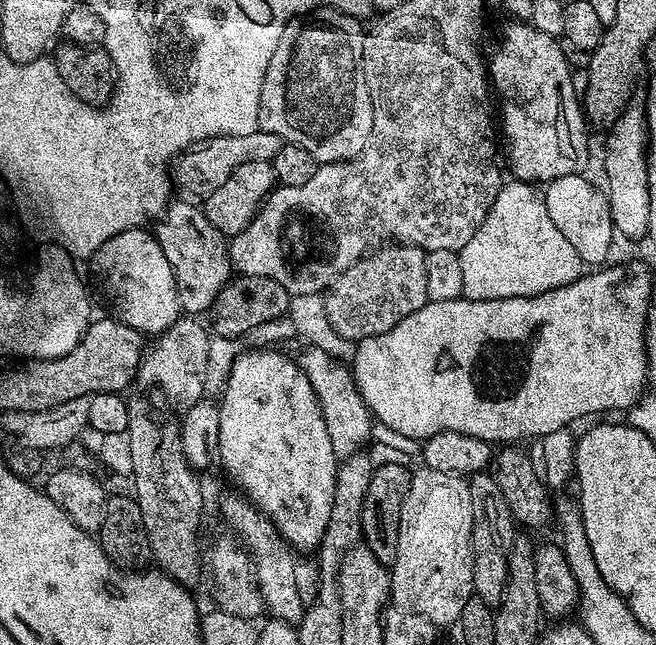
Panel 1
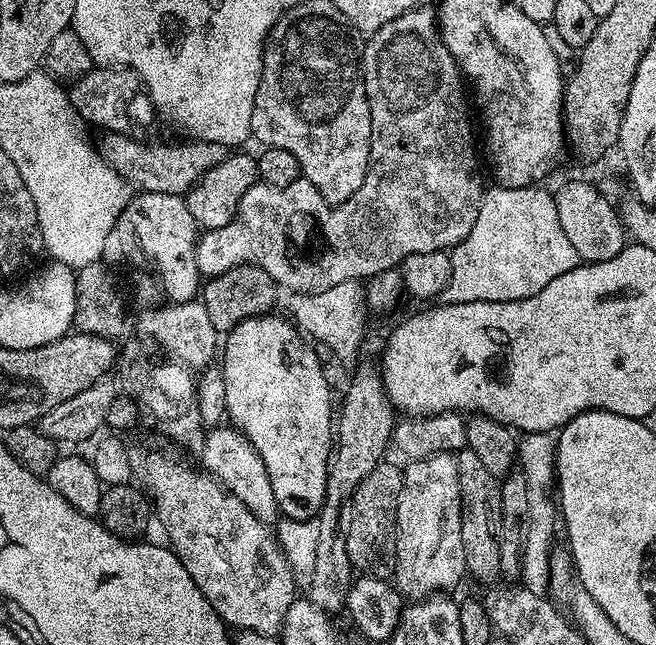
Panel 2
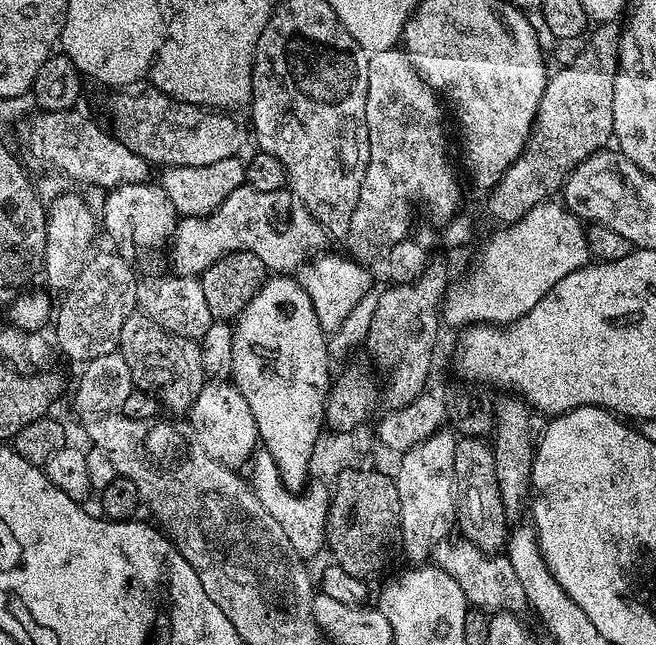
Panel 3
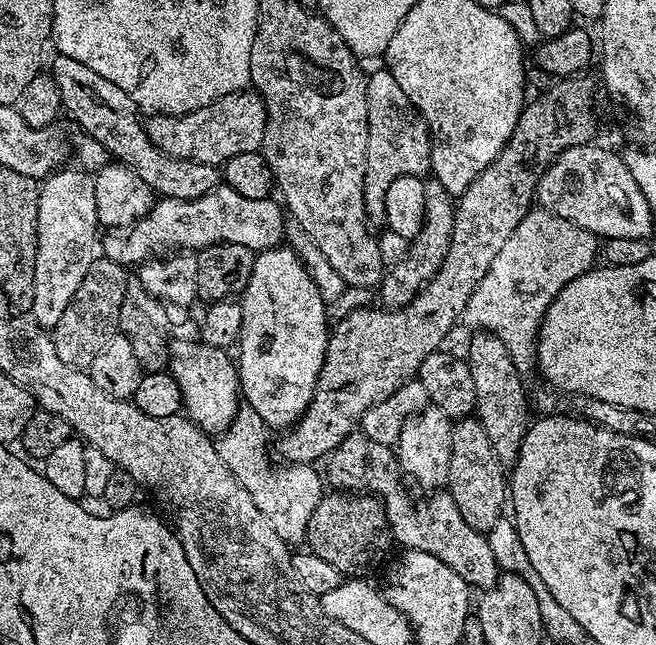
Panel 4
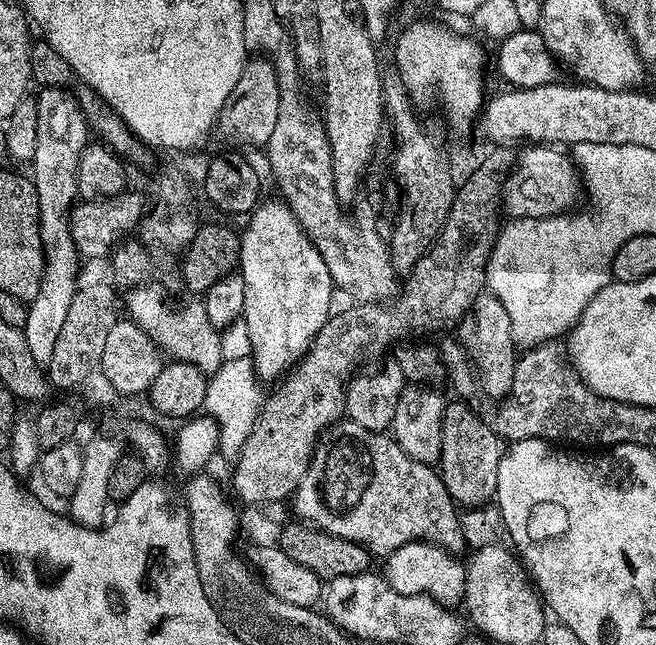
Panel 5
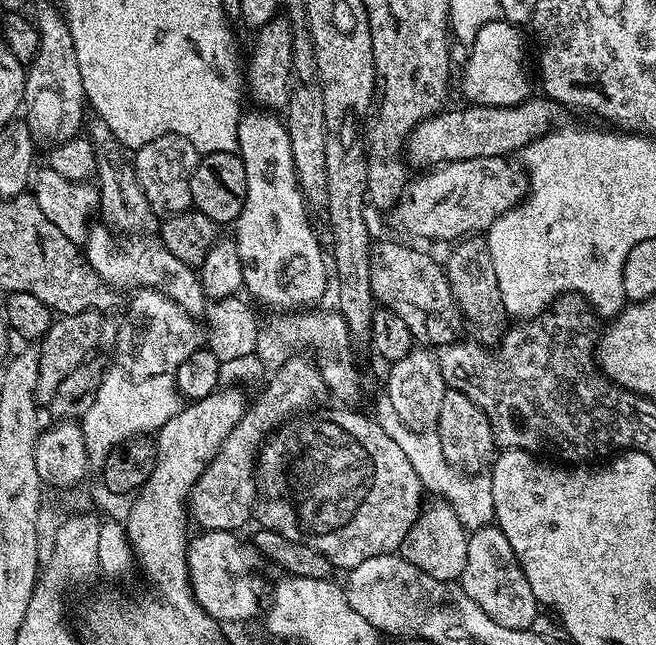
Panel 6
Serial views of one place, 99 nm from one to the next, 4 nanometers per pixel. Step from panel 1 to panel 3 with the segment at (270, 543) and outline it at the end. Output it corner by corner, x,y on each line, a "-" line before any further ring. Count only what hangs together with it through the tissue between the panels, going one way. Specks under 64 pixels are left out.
216,378
205,383
187,411
186,419
192,423
191,435
200,443
202,450
206,450
210,458
222,462
222,466
233,470
243,469
258,448
254,414
250,414
250,406
246,406
246,398
242,398
236,385
227,379

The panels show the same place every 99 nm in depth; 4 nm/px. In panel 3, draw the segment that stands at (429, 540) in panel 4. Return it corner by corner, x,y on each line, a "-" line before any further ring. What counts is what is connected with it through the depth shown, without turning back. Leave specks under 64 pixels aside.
459,534
449,535
432,548
431,559
435,567
441,568
454,582
458,582
462,594
466,594
469,605
476,610
507,610
517,614
529,607
526,591
523,590
521,573
510,566
507,555
478,550
474,542
465,540

